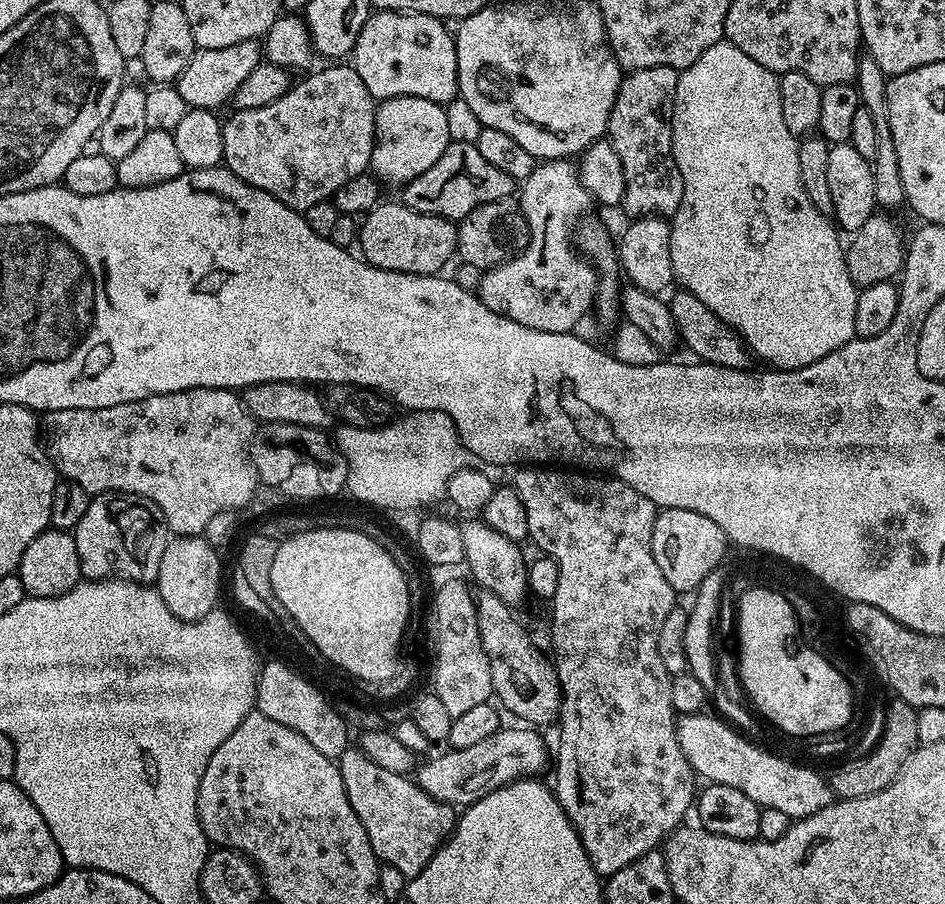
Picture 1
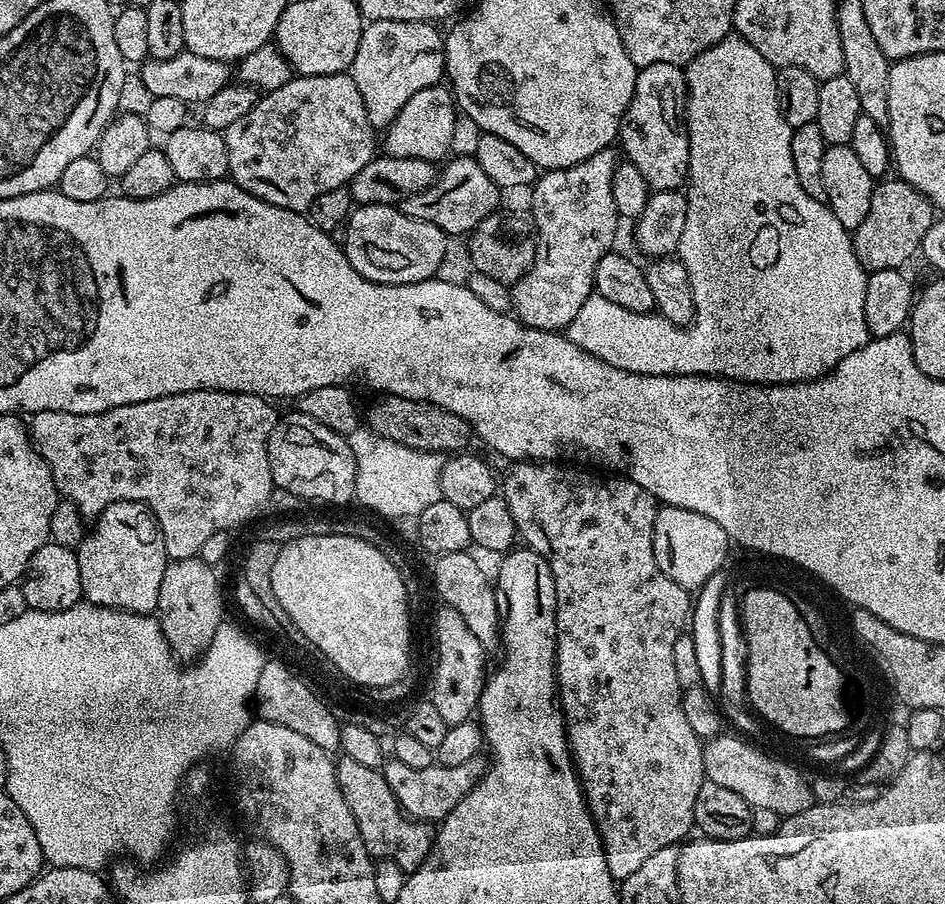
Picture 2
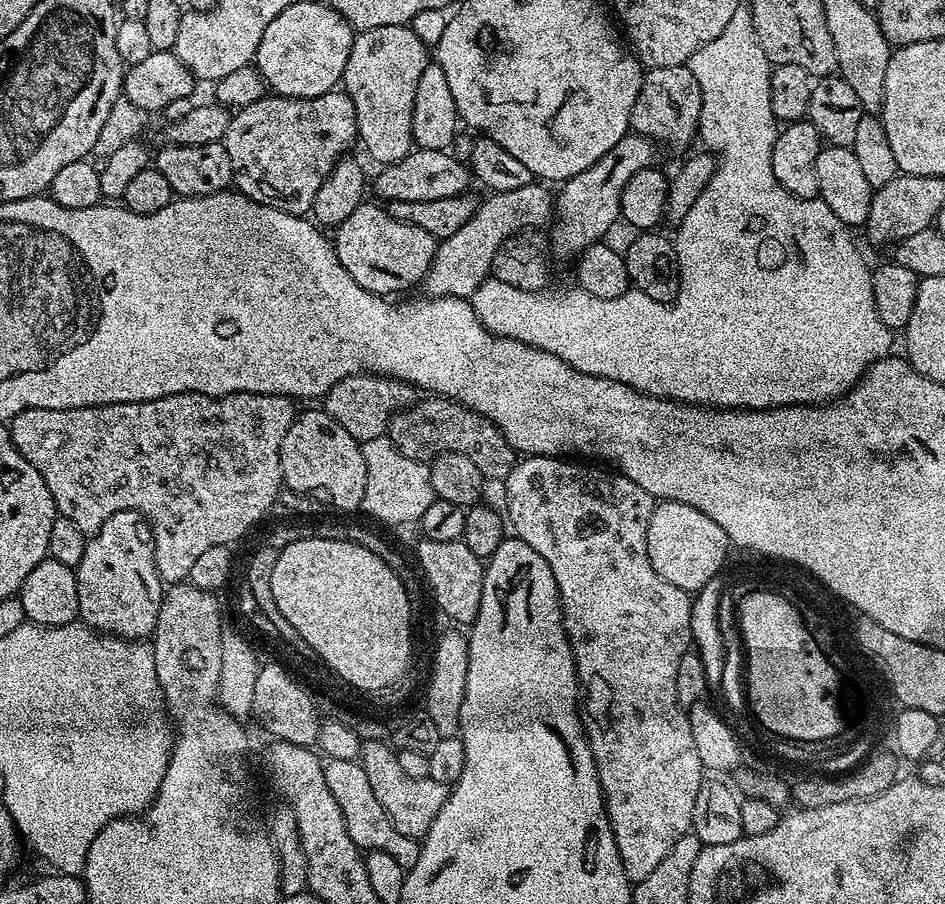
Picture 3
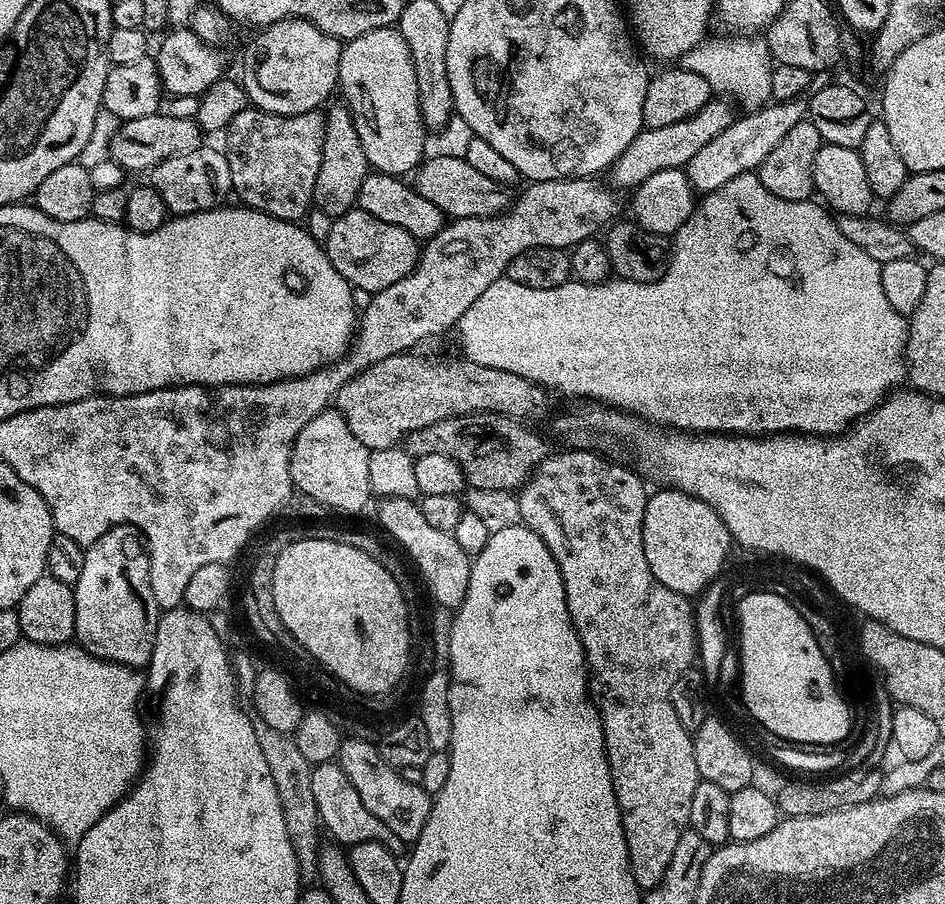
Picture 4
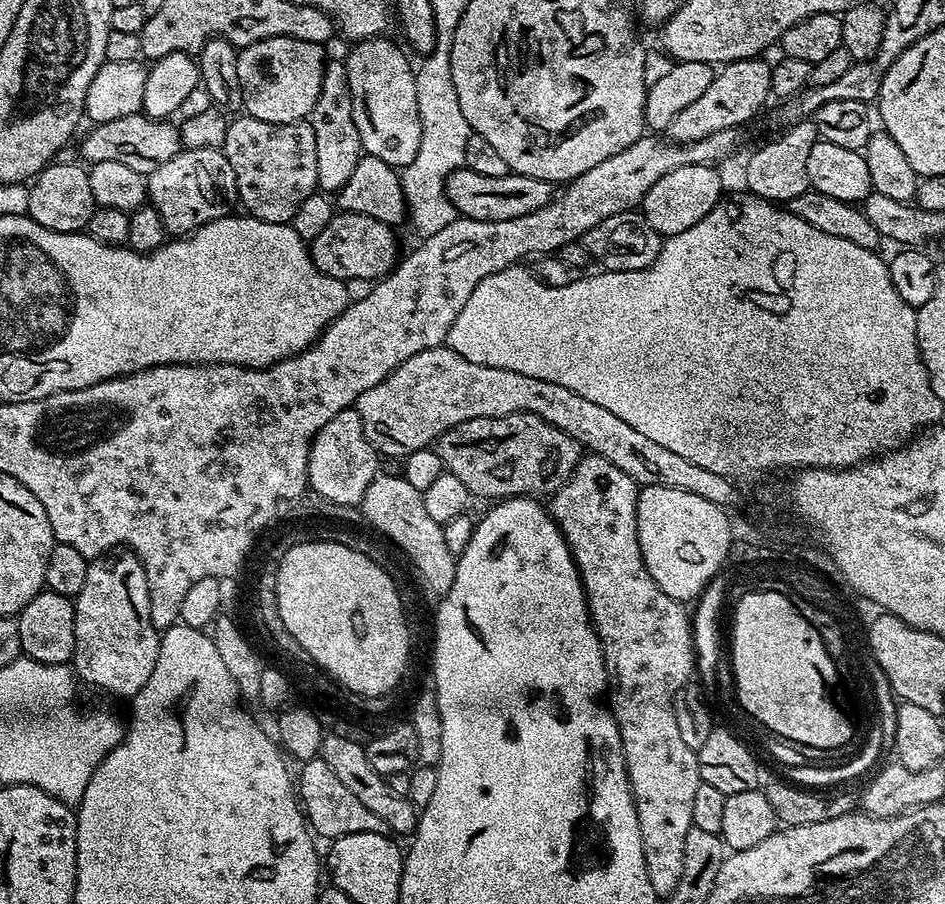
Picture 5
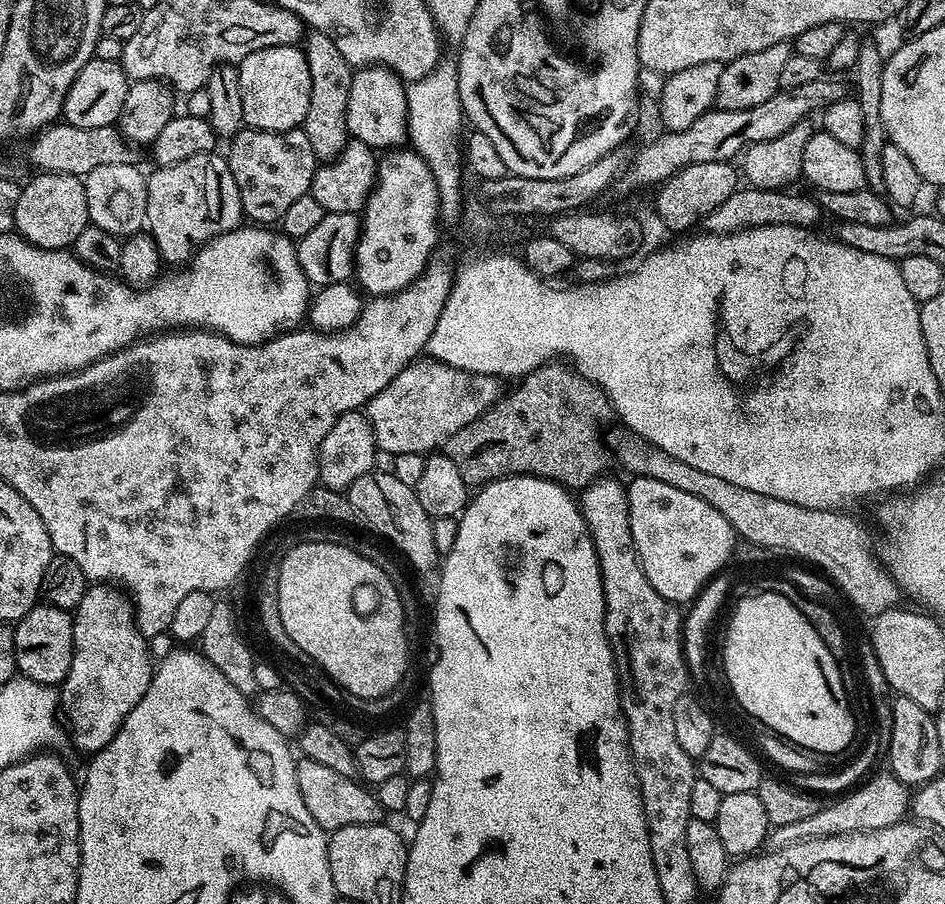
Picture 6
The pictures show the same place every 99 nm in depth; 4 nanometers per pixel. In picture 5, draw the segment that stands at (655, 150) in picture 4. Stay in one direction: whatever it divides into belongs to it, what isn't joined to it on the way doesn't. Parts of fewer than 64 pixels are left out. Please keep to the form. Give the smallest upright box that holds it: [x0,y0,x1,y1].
[666,58,772,144]

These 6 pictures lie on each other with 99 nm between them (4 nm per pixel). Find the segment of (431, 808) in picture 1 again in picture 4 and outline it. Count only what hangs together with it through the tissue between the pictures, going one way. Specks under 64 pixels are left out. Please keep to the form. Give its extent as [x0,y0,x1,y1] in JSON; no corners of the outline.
[310,763,405,854]

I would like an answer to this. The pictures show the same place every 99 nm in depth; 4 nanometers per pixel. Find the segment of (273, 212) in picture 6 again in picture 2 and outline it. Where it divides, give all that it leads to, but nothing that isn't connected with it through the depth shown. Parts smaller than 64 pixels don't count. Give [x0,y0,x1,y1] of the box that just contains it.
[222,72,378,214]

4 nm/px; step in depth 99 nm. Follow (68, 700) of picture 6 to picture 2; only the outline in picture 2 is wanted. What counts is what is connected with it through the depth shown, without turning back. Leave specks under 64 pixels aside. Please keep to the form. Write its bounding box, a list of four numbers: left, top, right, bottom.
[75,500,169,614]

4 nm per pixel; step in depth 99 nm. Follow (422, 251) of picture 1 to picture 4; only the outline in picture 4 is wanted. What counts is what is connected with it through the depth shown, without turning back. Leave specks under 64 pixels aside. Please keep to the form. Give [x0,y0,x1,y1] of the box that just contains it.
[323,207,421,294]

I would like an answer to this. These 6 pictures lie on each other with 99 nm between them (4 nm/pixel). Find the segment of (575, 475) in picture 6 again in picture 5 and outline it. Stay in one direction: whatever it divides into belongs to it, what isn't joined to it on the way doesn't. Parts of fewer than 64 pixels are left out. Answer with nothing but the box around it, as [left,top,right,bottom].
[434,412,582,502]

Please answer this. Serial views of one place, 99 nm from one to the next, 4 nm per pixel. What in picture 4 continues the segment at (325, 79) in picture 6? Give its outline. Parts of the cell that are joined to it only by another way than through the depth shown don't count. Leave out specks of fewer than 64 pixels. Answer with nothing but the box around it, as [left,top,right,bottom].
[312,102,370,218]

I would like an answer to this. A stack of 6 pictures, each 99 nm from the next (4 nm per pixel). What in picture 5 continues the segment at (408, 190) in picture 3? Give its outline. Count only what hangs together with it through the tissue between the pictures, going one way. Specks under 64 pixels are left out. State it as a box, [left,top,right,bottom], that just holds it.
[446,167,554,222]

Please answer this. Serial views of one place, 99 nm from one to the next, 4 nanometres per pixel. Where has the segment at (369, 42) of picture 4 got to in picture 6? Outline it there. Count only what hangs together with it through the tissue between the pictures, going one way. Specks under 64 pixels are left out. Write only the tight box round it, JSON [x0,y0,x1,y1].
[346,66,408,150]

